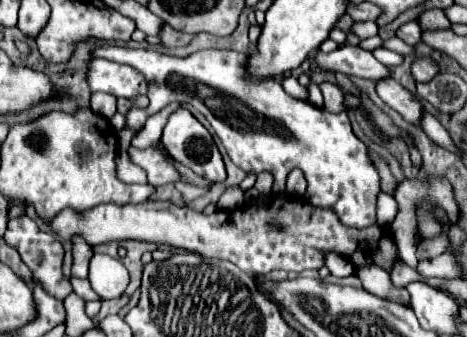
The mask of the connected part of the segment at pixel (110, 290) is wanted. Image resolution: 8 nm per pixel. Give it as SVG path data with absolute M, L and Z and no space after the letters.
M94 254L90 260L88 280L102 300L110 300L124 294L128 286L128 270L118 258L108 254Z

